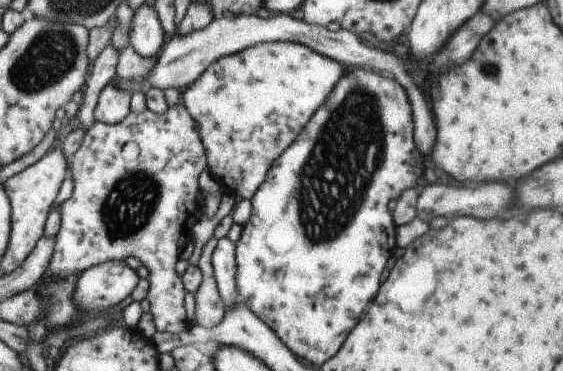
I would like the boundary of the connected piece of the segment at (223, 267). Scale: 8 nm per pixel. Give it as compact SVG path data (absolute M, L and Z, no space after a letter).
M219 237L210 256L216 287L225 309L238 300L234 279L234 246L227 237Z

